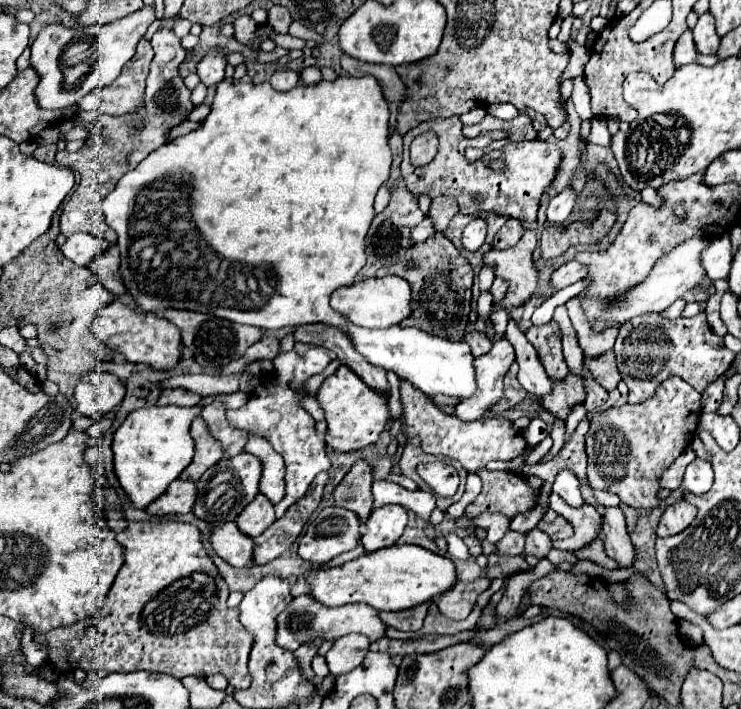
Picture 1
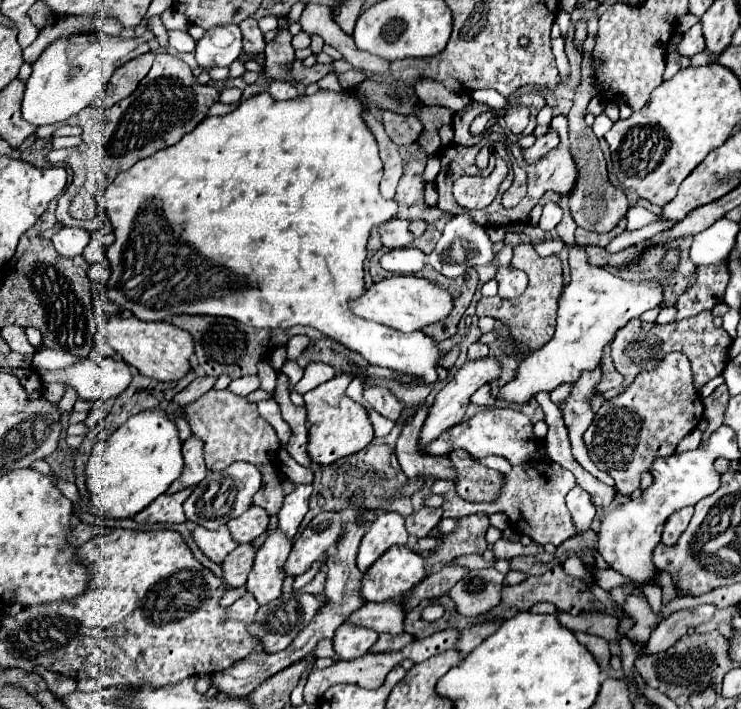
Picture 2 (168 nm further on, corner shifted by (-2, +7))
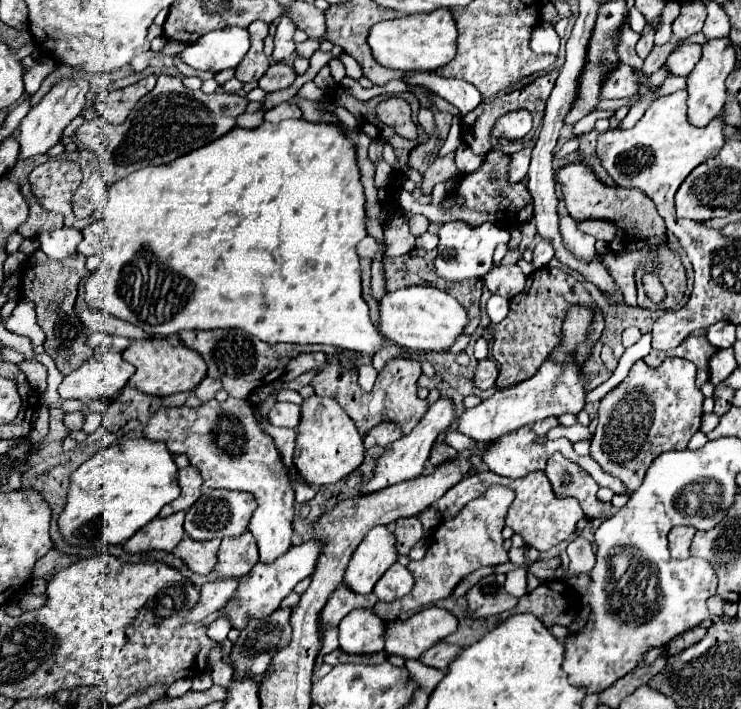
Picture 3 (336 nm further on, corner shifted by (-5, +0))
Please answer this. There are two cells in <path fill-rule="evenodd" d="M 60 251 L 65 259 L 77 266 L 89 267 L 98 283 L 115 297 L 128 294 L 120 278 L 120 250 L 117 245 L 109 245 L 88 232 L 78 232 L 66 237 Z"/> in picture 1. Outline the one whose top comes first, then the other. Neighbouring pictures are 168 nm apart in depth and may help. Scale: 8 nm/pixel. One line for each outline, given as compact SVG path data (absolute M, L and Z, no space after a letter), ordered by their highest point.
M78 232L66 237L60 251L70 262L74 262L77 266L88 267L99 252L108 247L110 247L108 242L89 235L88 232Z
M110 245L99 252L88 266L97 277L98 283L107 288L115 297L128 294L120 278L119 265L120 250L117 245Z

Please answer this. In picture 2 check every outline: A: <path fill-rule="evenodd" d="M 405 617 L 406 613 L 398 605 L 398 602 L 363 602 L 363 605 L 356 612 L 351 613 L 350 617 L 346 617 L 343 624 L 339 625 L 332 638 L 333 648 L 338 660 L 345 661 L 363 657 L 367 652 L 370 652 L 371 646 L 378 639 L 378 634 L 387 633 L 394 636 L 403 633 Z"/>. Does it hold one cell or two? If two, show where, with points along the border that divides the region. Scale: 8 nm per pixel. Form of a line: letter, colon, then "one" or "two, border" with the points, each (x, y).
A: two, border (344, 622), (371, 628), (377, 634)

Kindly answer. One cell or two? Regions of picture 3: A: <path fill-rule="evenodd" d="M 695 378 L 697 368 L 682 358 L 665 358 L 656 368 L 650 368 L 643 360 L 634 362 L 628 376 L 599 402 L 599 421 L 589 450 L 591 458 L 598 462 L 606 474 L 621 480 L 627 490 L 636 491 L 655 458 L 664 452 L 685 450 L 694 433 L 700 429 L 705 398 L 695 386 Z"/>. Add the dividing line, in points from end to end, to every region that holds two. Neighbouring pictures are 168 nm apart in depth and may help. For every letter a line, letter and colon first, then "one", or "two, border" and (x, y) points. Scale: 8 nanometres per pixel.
A: one

